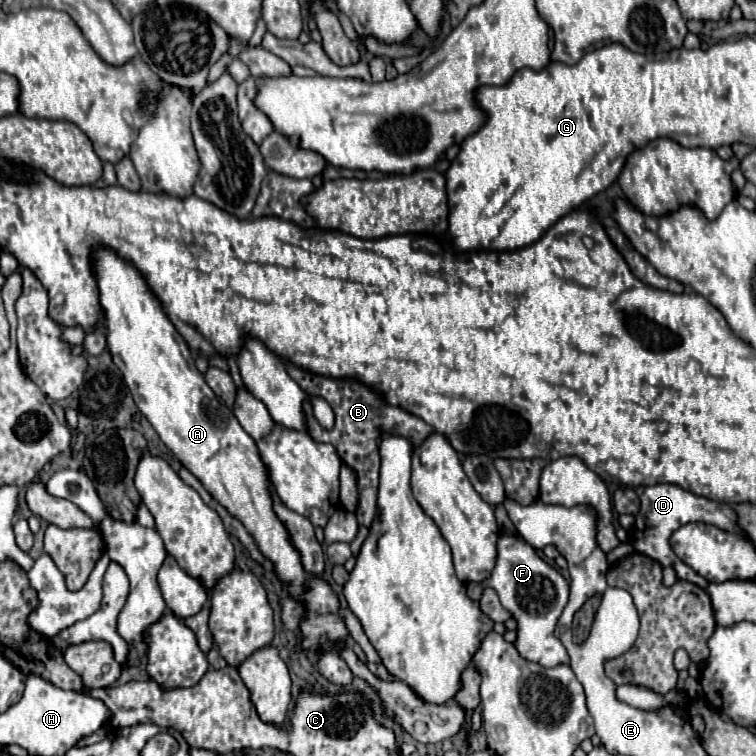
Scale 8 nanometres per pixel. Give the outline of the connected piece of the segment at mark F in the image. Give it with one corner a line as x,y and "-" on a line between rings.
502,533
498,537
498,559
490,577
480,583
468,583
466,595
478,601
484,587
496,589
502,607
516,619
518,627
514,645
526,661
538,663
542,667
556,667
570,663
566,647
554,635
558,617
568,601
568,581
554,567
544,563
530,545
526,545
520,537

